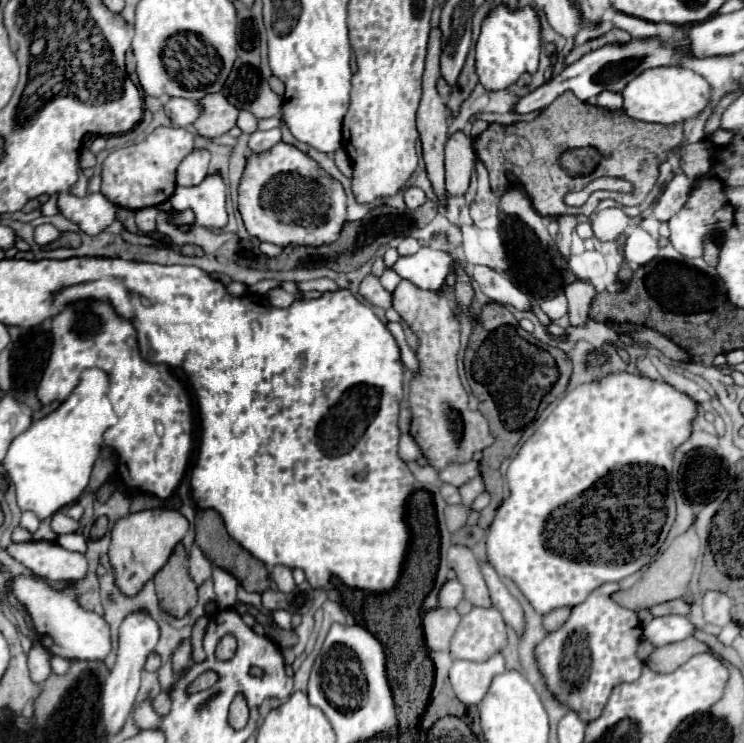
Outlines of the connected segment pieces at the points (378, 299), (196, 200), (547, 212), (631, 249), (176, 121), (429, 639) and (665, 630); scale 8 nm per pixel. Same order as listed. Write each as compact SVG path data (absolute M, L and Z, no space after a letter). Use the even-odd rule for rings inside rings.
M370 274L370 278L364 278L360 284L360 296L364 300L368 300L374 306L380 306L384 310L388 310L392 306L392 294L386 292L380 284L380 278Z
M210 174L200 186L182 188L178 186L170 198L174 210L194 210L196 224L224 228L228 222L226 214L226 192L220 174Z
M564 92L548 108L544 108L542 114L532 122L518 122L518 124L512 124L512 126L490 124L490 128L474 140L474 150L476 150L478 158L482 160L482 164L486 166L486 170L490 174L504 174L504 170L514 174L516 180L522 184L524 192L528 194L528 198L532 200L532 206L542 216L564 216L564 214L586 214L586 216L590 216L596 210L596 206L606 198L612 198L612 200L616 200L624 206L636 206L648 196L648 192L656 184L658 166L666 160L666 154L672 148L682 144L682 124L670 124L670 126L648 124L648 122L632 120L626 114L624 114L624 122L618 124L614 118L616 118L614 114L598 110L598 108L596 108L596 114L594 114L590 110L590 106L578 102L572 92ZM508 134L518 134L518 136L524 136L524 138L530 140L532 162L528 166L524 166L524 168L514 166L514 164L506 162L506 158L502 156L500 146L502 146L502 140ZM578 144L594 144L594 148L604 150L600 166L594 172L594 178L600 178L600 176L622 178L622 180L630 182L634 186L634 190L628 192L628 194L622 194L622 192L594 192L584 206L580 206L580 208L566 206L564 196L568 192L578 192L578 190L582 190L582 186L588 184L588 180L572 178L562 168L558 168L558 160L560 160L562 150L578 148Z
M636 226L628 232L628 240L626 240L626 246L624 246L624 256L626 256L630 266L638 268L638 266L648 264L658 254L658 250L660 250L658 242L646 230L642 230L640 226Z
M170 98L164 110L166 116L172 120L172 126L190 126L200 116L200 104L186 98Z
M434 608L424 614L424 638L430 650L448 650L456 626L460 624L460 614L456 610Z
M662 616L644 626L644 636L652 646L666 646L692 636L696 626L686 616Z

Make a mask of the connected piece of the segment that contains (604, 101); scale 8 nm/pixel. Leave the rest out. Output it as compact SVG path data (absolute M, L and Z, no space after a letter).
M602 92L602 94L598 96L598 106L610 108L610 110L622 108L622 96L620 96L620 94L612 94L612 92Z

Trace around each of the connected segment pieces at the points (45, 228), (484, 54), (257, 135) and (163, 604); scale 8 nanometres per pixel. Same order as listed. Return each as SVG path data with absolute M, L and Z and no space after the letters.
M40 224L40 226L36 228L36 242L38 242L40 246L54 242L58 236L60 236L60 232L58 232L52 224Z
M498 4L482 22L482 30L476 42L476 74L484 90L506 90L524 72L534 74L538 70L542 50L542 24L538 12L528 4L510 10L506 4Z
M272 128L272 130L256 130L254 134L250 134L250 150L252 152L264 152L268 148L272 148L276 142L282 140L282 134L280 134L280 128Z
M178 544L174 548L170 560L156 574L154 584L156 584L160 608L166 614L182 618L196 606L196 602L198 602L196 600L196 584L188 576L186 550L182 544Z

